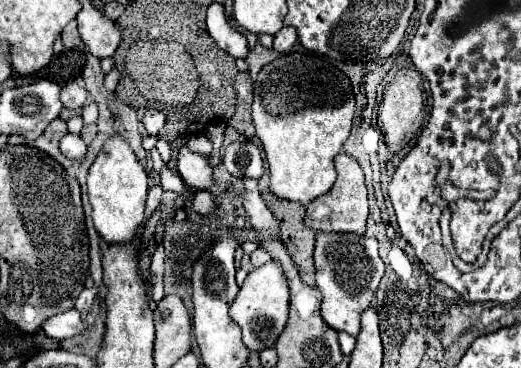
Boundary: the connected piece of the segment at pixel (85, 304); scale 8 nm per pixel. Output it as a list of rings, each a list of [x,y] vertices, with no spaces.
[[[94,285],[91,290],[83,290],[81,294],[79,294],[79,298],[75,300],[75,308],[79,310],[79,312],[85,312],[85,310],[89,310],[91,308],[91,304],[93,304],[93,298],[97,296],[98,288]]]

